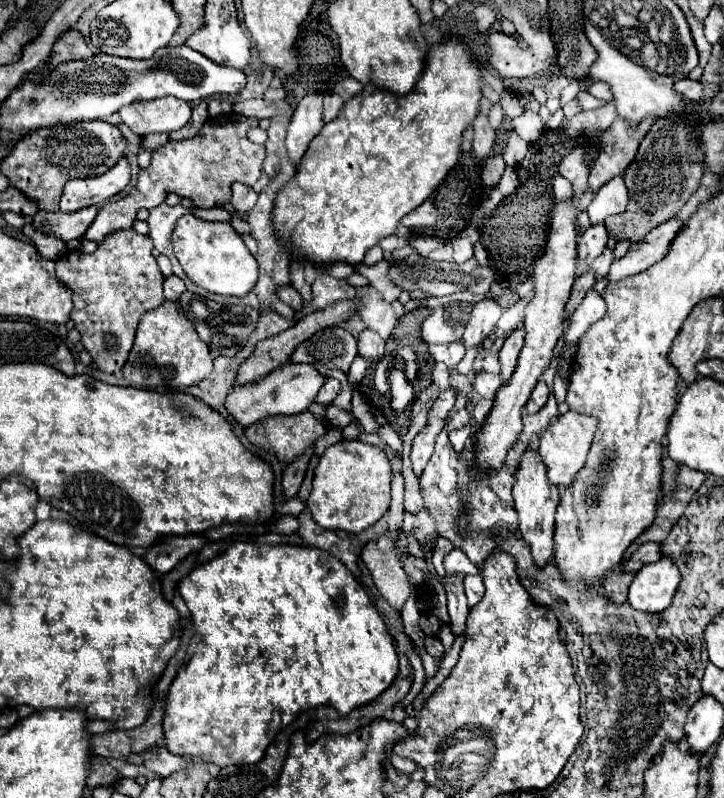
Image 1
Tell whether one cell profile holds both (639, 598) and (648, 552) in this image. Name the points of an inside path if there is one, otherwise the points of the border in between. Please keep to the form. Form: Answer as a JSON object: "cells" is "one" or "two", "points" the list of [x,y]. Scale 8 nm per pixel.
{"cells":"two","points":[[636,573],[637,571],[640,571],[641,567],[644,567],[647,563],[654,563],[659,561],[659,559],[661,559],[662,557],[662,554]]}

